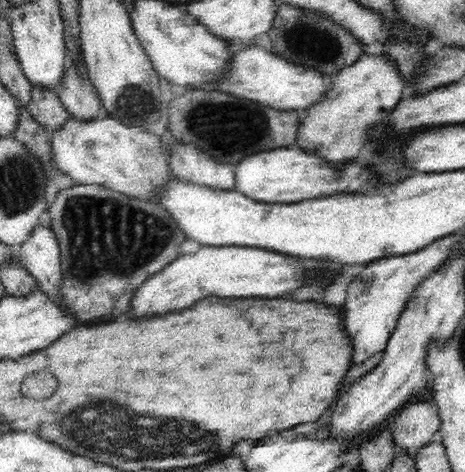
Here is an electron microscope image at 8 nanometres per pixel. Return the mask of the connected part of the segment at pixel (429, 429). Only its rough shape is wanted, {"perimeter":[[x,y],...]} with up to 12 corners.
{"perimeter":[[412,402],[392,418],[394,445],[410,456],[440,429],[436,405]]}

